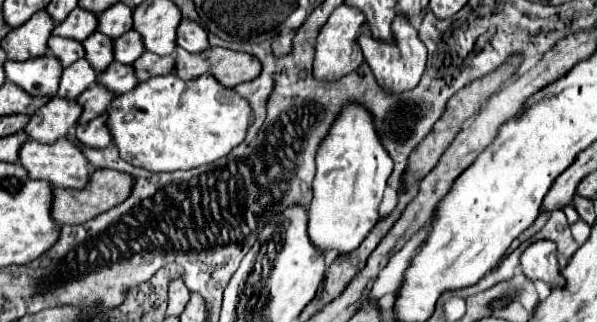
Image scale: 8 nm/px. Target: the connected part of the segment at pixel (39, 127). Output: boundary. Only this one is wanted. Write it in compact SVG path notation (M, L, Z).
M53 97L47 105L35 111L25 133L39 143L55 143L65 137L81 117L81 107L75 101Z

